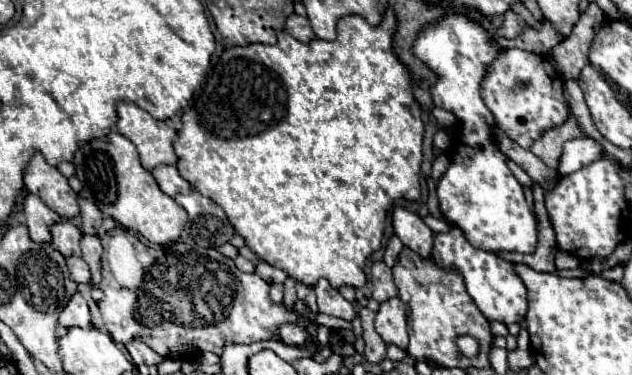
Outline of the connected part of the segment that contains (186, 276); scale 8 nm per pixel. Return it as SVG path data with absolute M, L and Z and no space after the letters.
M121 227L105 233L101 241L105 249L101 259L105 273L99 311L105 329L117 343L127 345L139 339L161 357L175 359L189 359L201 351L219 355L227 343L281 341L279 327L297 323L303 317L311 319L305 343L317 343L315 315L303 301L295 301L293 309L273 303L267 281L257 273L239 271L233 259L221 255L217 249L193 249L193 245L183 243L171 243L171 247L157 245L153 249Z

